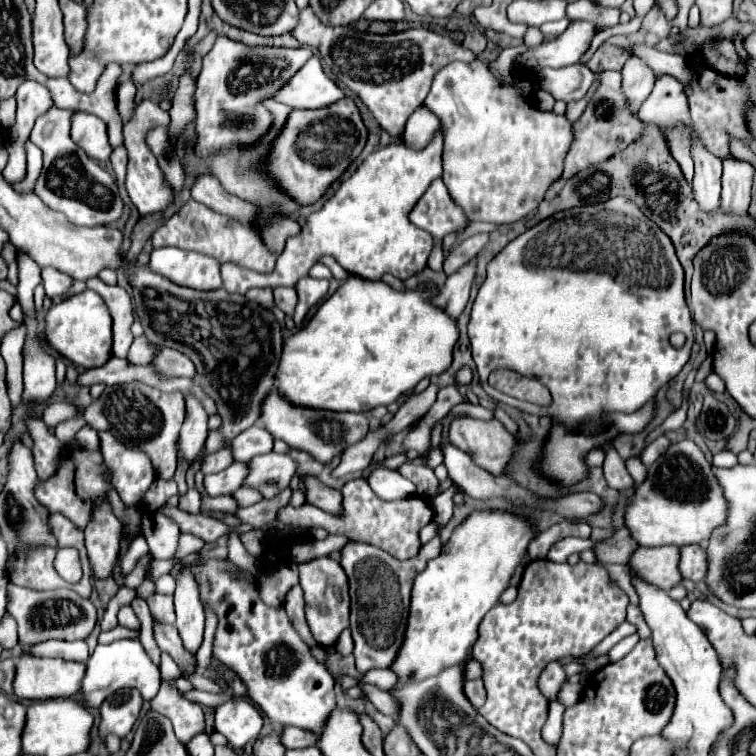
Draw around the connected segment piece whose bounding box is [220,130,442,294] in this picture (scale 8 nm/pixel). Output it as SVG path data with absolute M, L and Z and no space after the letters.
M442 132L424 150L410 150L406 144L390 144L372 152L354 176L342 182L338 192L322 206L322 210L308 216L302 232L288 238L284 252L272 274L258 274L233 263L220 267L223 287L230 294L244 294L252 286L294 286L298 278L306 276L316 260L324 254L334 256L336 262L352 276L380 280L386 272L406 280L420 272L436 244L436 240L418 226L410 224L408 214L422 198L434 178L442 176Z

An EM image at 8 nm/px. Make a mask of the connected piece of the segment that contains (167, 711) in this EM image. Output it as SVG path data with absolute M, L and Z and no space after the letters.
M162 682L158 696L150 702L152 710L168 716L174 724L174 732L182 744L190 742L198 732L204 732L204 712L200 710L200 704L194 704L186 700L174 682Z

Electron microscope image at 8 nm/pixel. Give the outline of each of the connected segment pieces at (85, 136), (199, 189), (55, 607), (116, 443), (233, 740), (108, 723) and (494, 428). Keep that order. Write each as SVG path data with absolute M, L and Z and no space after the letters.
M77 110L71 120L70 135L72 140L94 160L108 160L112 146L108 144L106 124L88 112Z
M212 174L198 176L190 186L190 194L196 202L202 202L212 210L222 212L230 218L236 218L238 222L252 224L256 220L256 210L248 202L240 200L238 196L228 194L218 182L218 178Z
M8 584L8 612L18 622L20 642L36 644L44 640L82 640L86 638L96 624L96 608L90 600L78 596L74 590L50 590L38 592L22 586Z
M98 432L98 436L104 462L112 470L112 484L116 492L126 506L136 506L146 494L146 488L150 488L150 482L156 480L150 456L142 450L126 448L126 444L110 432Z
M232 698L216 708L216 730L228 738L228 744L234 750L256 740L262 724L264 718L260 710L244 698Z
M136 688L116 690L112 696L108 696L100 706L100 738L106 738L108 732L116 734L118 738L124 738L138 720L142 702L144 700Z
M470 416L454 418L448 434L450 442L470 454L480 468L492 472L494 476L504 474L516 442L500 420L492 418L486 422Z

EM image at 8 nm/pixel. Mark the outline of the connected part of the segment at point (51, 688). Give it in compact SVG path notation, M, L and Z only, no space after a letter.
M22 652L18 666L16 666L14 692L22 700L70 698L80 690L84 672L86 672L84 662L72 662L72 660L62 660L62 658L34 658L34 656L26 656L26 652Z

